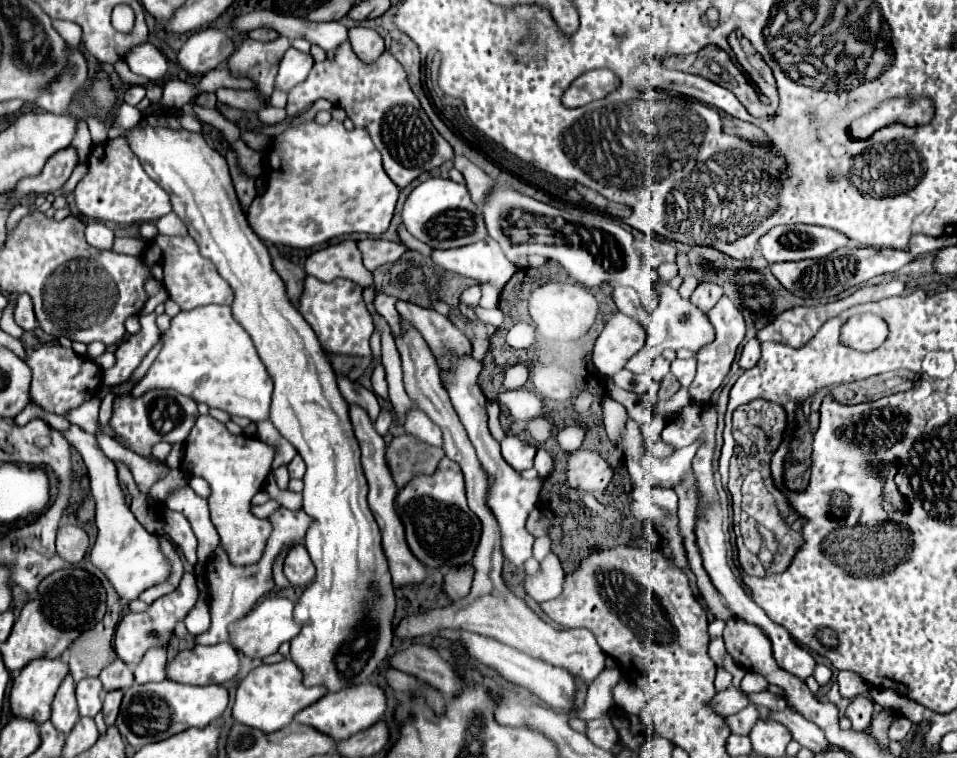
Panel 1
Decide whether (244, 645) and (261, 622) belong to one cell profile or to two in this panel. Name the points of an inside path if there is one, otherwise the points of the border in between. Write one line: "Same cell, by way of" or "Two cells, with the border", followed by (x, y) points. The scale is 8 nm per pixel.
Same cell, by way of (254, 634)

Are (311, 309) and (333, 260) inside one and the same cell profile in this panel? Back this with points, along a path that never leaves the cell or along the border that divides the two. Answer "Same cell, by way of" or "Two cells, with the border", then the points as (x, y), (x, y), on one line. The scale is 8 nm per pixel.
Two cells, with the border (307, 275), (315, 276), (318, 280), (327, 283), (340, 277), (352, 280), (352, 282), (364, 287)

